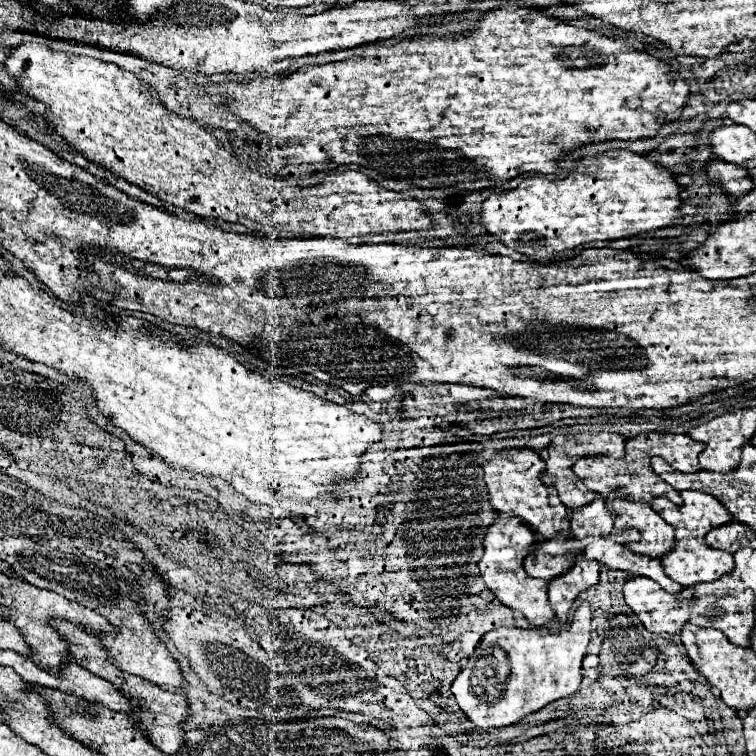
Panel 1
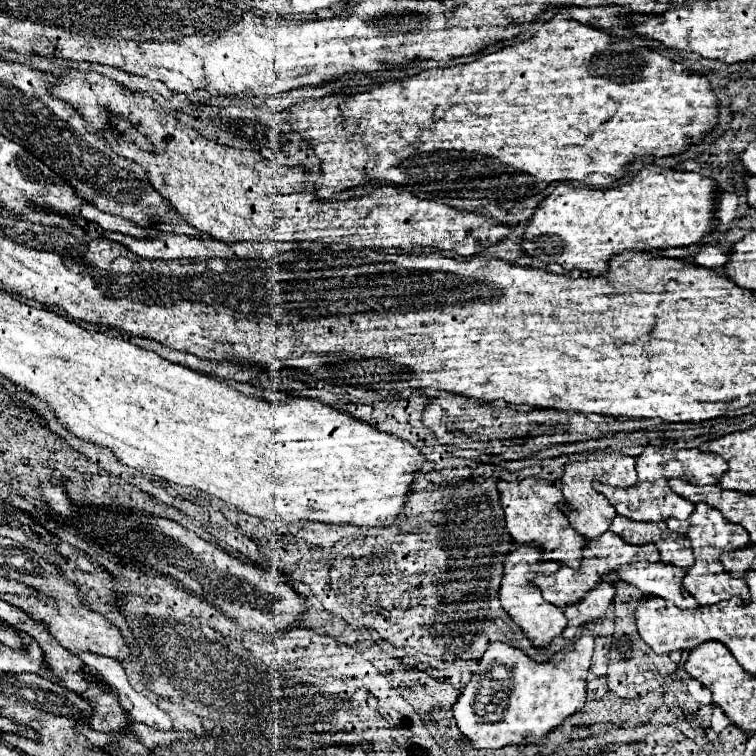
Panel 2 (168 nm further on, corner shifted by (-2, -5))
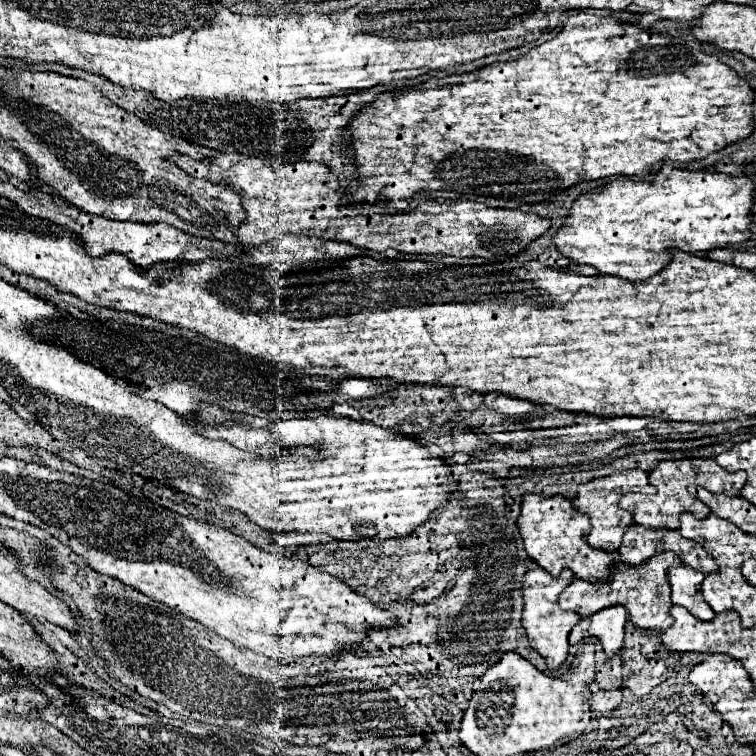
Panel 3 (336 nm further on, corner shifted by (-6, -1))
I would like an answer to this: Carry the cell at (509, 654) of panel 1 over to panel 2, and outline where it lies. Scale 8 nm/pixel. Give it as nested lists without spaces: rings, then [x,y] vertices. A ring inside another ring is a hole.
[[[586,626],[582,628],[582,636],[572,644],[572,650],[564,652],[560,660],[536,662],[520,648],[504,642],[490,644],[472,680],[454,702],[452,712],[460,732],[474,748],[502,748],[542,738],[584,706],[592,646],[594,638]]]

